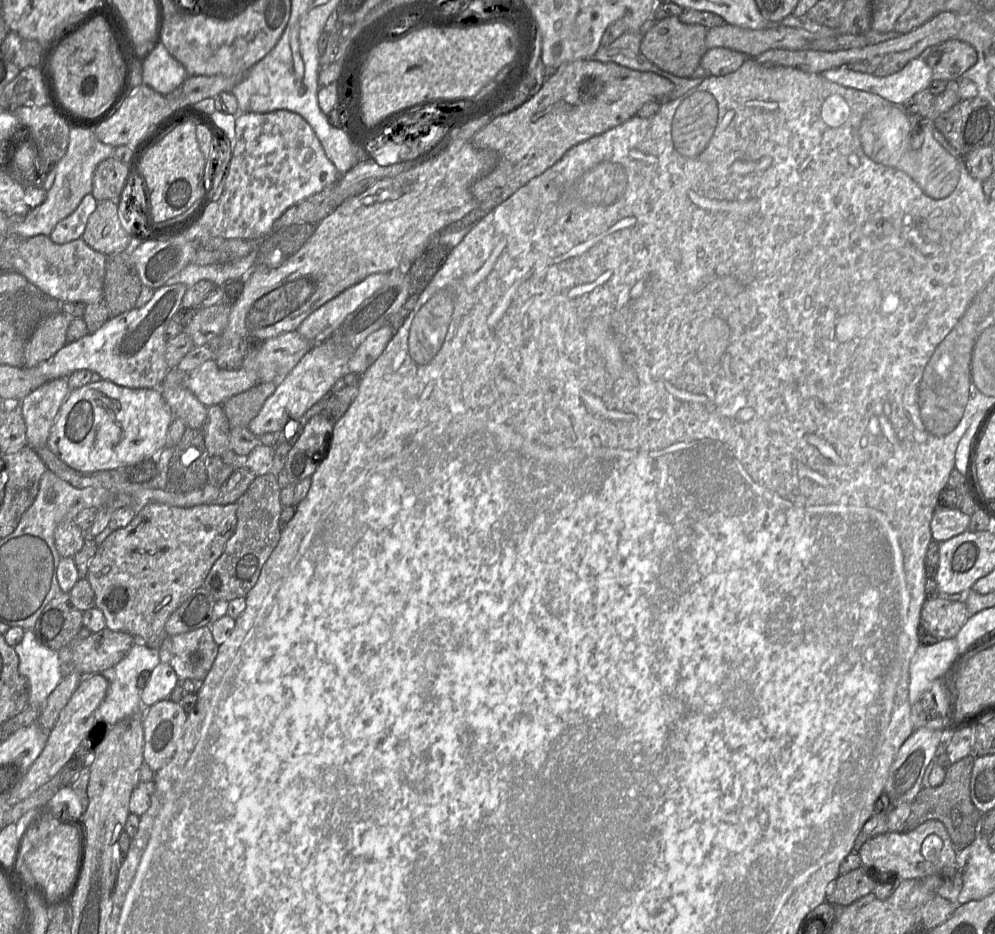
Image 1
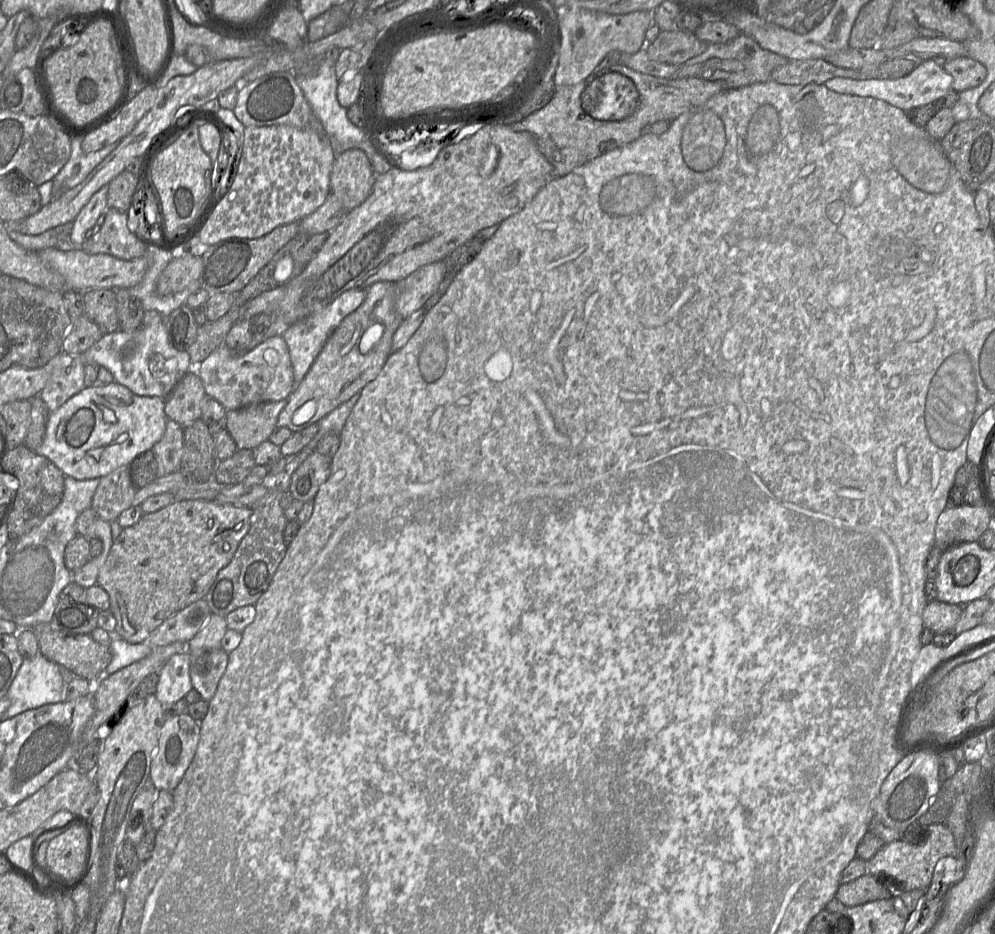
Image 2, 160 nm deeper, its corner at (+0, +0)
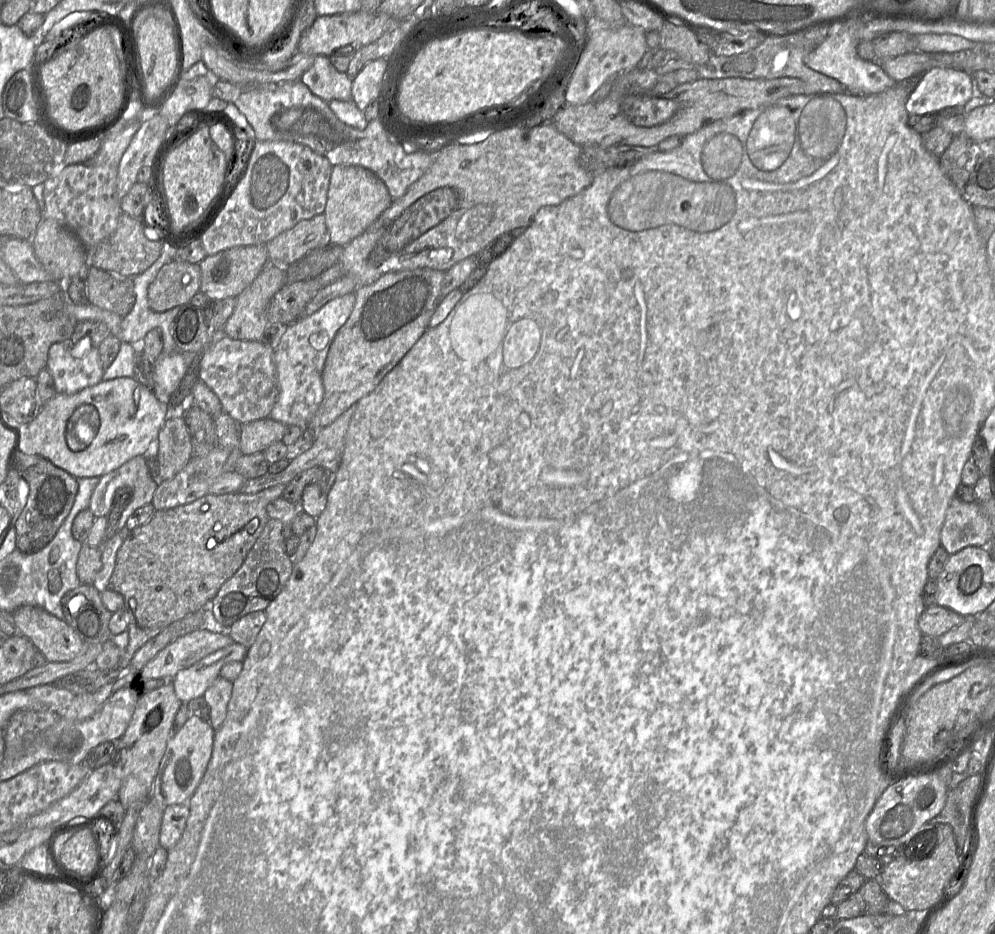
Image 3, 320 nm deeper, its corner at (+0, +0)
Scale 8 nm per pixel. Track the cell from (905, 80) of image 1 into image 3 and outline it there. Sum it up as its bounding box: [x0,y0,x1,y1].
[906,67,975,115]

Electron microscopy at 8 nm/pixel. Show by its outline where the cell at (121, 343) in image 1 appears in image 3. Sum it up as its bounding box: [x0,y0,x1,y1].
[152,354,187,402]

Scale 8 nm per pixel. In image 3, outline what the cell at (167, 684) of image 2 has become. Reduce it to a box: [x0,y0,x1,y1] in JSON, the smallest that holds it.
[170,642,248,704]

